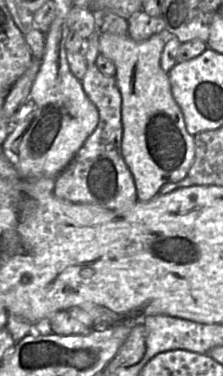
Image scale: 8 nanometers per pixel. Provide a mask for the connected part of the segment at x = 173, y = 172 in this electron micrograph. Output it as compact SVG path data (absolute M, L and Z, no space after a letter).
M166 29L140 42L133 40L128 34L100 33L99 36L99 52L111 59L116 66L114 78L122 98L122 156L133 176L137 199L141 202L153 199L163 185L185 178L195 156L194 136L186 130L182 111L172 95L168 72L160 65L163 48L171 36Z

